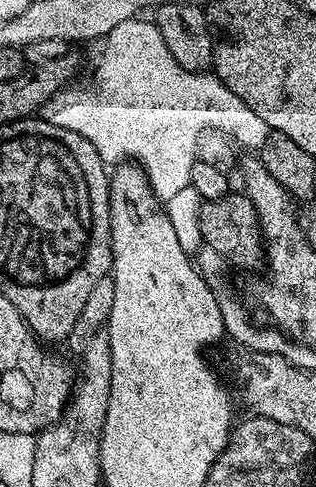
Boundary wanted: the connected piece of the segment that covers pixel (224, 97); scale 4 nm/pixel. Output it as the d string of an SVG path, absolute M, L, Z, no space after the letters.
M135 16L116 24L116 28L112 28L112 32L108 35L108 41L105 43L105 45L107 44L106 51L103 52L102 59L98 62L98 71L94 74L94 87L91 90L67 88L58 91L56 96L52 96L42 106L40 117L48 124L56 124L56 128L68 128L68 132L76 132L76 136L84 136L84 140L88 140L88 144L92 144L92 148L96 148L102 161L107 164L122 164L127 160L133 160L148 176L154 193L159 196L169 196L172 192L181 192L185 186L189 186L192 164L196 161L194 149L198 146L198 137L206 129L219 130L222 134L231 134L243 146L241 149L246 152L261 151L262 145L266 143L266 137L272 131L269 126L264 124L264 120L260 120L260 116L256 116L256 112L252 112L252 108L248 108L248 104L244 104L244 100L240 100L240 96L236 96L236 92L232 92L213 73L185 70L183 66L176 64L172 52L168 52L168 44L164 44L164 36L160 36L157 26L153 21L146 19L145 22L144 19L145 17Z

